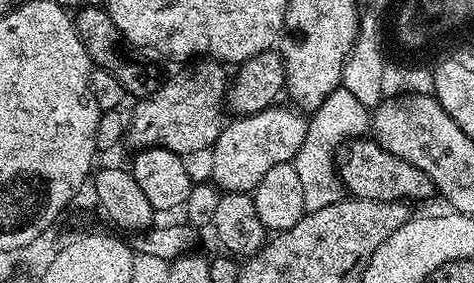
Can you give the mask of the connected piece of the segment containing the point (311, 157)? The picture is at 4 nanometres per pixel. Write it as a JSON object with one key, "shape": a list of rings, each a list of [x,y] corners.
{"shape":[[[338,87],[309,115],[304,142],[292,163],[302,187],[306,212],[315,212],[341,199],[341,181],[336,171],[336,153],[345,143],[369,131],[369,109],[362,105],[346,88]]]}

